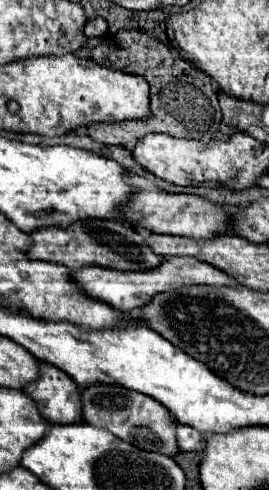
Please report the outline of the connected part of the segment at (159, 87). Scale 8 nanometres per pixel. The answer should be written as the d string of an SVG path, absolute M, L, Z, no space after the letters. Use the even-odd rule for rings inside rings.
M122 30L114 36L106 34L102 44L92 48L92 60L112 70L144 76L150 84L152 116L146 120L128 120L116 124L90 124L90 138L102 144L124 146L128 150L134 150L138 138L152 132L170 134L178 138L194 138L202 142L210 142L216 138L222 122L222 112L218 106L218 92L214 90L212 80L202 70L196 70L190 62L178 58L162 42L150 38L146 32L140 30Z

